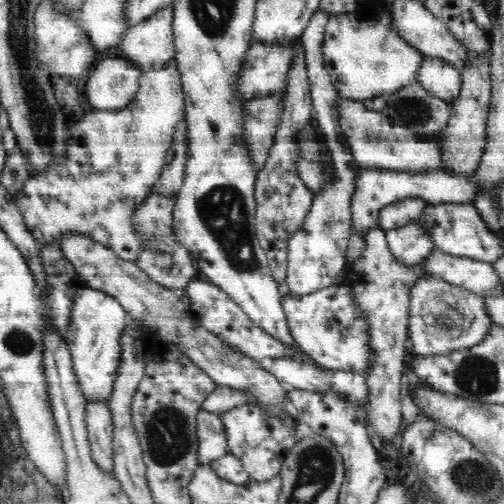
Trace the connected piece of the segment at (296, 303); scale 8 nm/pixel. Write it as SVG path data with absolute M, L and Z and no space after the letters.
M336 284L304 296L288 293L282 297L282 308L294 341L316 364L329 370L367 372L373 357L367 346L368 321L355 304L349 286Z

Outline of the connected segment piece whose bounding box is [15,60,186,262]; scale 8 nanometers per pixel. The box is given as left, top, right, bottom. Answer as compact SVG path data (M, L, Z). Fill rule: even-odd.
M173 60L165 68L143 71L134 100L120 112L90 111L90 114L82 115L78 122L67 124L66 158L50 162L50 166L36 173L15 195L15 206L37 244L61 247L66 234L85 234L98 245L113 250L118 258L138 261L142 242L141 235L134 229L134 210L142 205L144 198L150 196L160 180L166 153L172 146L178 122L185 120L185 110L181 75Z

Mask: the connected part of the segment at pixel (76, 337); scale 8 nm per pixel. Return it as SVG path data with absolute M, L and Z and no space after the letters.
M84 288L74 295L65 341L71 352L74 374L84 398L89 402L101 400L107 403L112 394L120 368L120 342L127 318L122 305L99 290Z

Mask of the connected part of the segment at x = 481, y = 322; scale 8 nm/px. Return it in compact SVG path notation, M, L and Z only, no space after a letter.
M420 277L410 291L409 305L408 333L416 355L445 355L478 344L493 324L481 296L440 278Z

